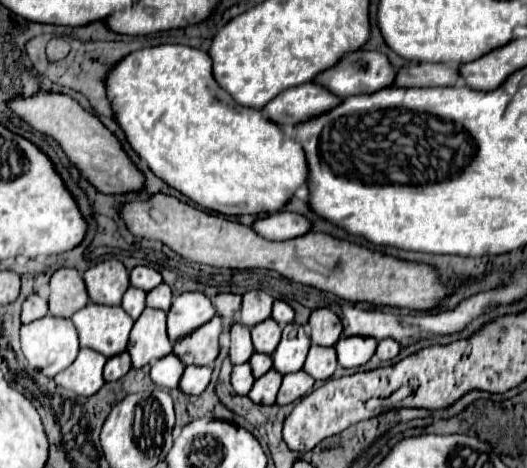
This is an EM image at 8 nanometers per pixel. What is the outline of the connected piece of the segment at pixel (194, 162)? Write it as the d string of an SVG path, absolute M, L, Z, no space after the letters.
M169 43L133 51L125 59L121 59L117 65L113 65L109 69L109 75L105 77L105 89L107 89L107 99L111 101L113 119L121 127L129 147L137 153L137 157L141 161L145 161L147 167L159 179L163 179L169 187L177 189L179 193L189 197L193 203L197 203L197 205L201 205L205 209L211 209L211 211L217 211L217 213L225 213L225 215L263 215L263 213L275 213L275 211L279 211L289 201L289 197L295 193L295 189L307 181L305 179L307 177L307 161L305 161L301 145L293 137L289 137L289 135L283 135L283 139L281 139L281 131L277 127L273 127L273 123L267 121L261 111L251 111L251 109L247 109L243 105L235 105L235 101L213 81L211 61L209 61L209 55L205 51L199 51L199 49L193 49L193 47L187 47L187 45L169 45Z

